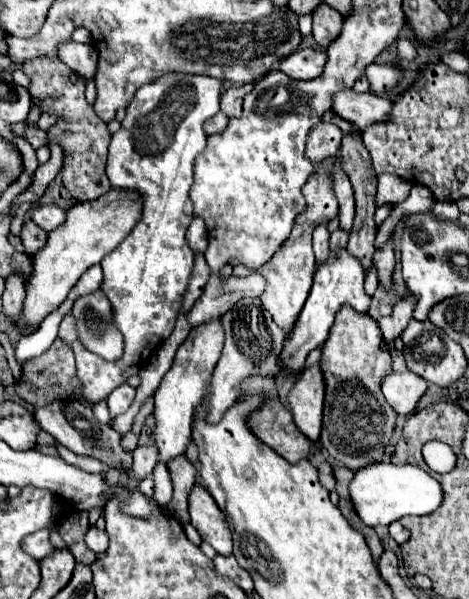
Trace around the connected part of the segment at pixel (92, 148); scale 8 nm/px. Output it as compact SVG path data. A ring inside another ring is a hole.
M48 58L30 60L24 64L24 72L30 78L28 90L32 94L32 102L38 104L42 110L60 112L58 124L48 130L48 138L50 138L48 144L60 142L62 150L66 152L62 178L66 186L72 186L72 196L78 202L86 202L106 194L110 190L110 182L104 172L104 166L106 166L110 132L106 128L106 122L98 118L94 108L86 102L84 84L60 60L48 60Z

